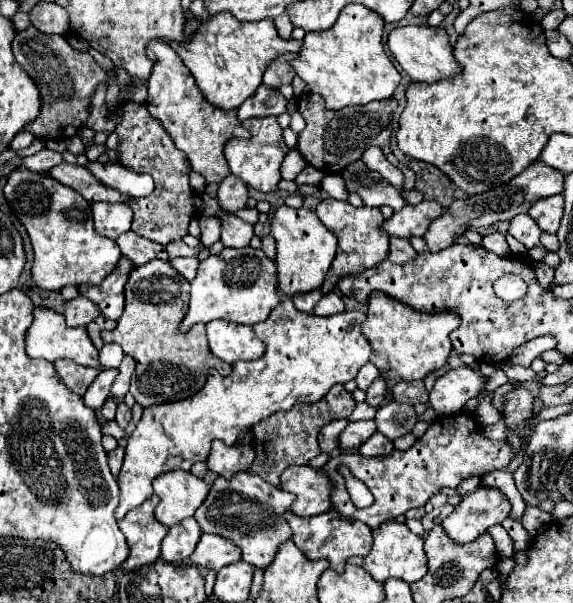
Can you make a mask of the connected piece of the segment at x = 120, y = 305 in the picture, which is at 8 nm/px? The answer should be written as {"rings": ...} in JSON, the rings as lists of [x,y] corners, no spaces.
{"rings":[[[120,257],[118,267],[112,271],[112,275],[108,275],[100,285],[80,285],[80,295],[88,297],[90,301],[94,301],[102,315],[118,321],[124,309],[124,285],[130,277],[134,269],[134,263],[128,257]]]}

